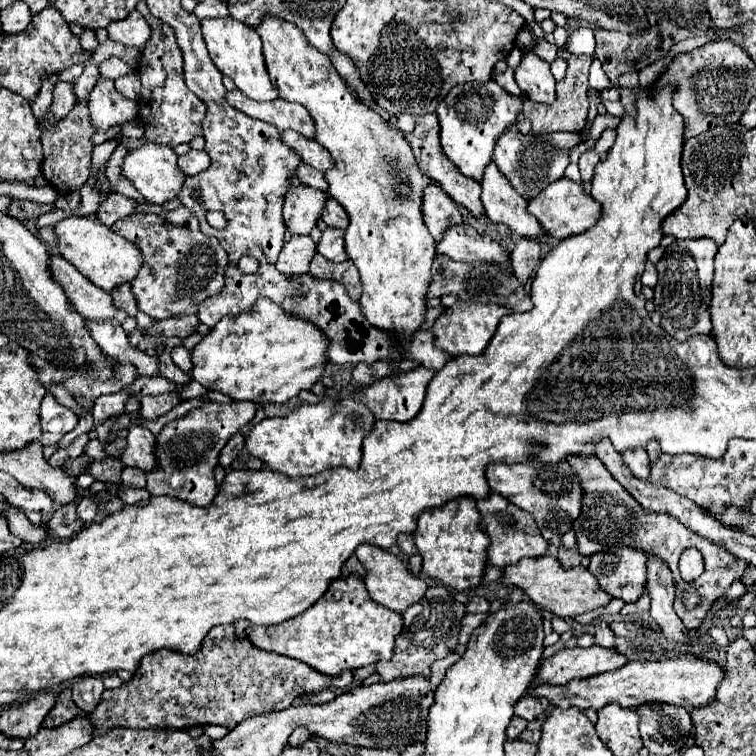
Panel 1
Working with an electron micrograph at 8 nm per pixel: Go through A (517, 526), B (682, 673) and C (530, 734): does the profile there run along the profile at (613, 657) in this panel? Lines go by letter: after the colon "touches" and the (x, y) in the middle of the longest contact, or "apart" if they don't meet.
A: apart
B: touches (579, 678)
C: apart

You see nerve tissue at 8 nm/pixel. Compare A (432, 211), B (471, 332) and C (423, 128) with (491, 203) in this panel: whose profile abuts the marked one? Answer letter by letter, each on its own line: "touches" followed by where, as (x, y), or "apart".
A: apart
B: apart
C: touches (481, 199)

